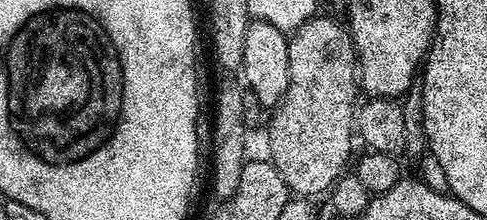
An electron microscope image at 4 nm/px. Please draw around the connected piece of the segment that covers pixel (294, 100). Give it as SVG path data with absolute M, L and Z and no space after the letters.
M313 16L308 19L301 27L293 31L289 35L288 41L290 47L288 48L288 88L286 95L283 96L282 101L278 103L274 114L269 115L268 124L270 120L270 150L268 154L269 161L274 163L274 167L280 172L280 176L286 181L286 186L289 188L291 195L294 196L311 196L310 194L325 195L327 191L334 186L339 178L343 177L346 166L346 161L350 158L350 145L356 142L356 105L354 106L354 97L360 94L360 79L358 76L358 64L354 52L354 43L351 42L350 36L345 25L342 26L338 22L333 22L330 18L320 18L321 16Z

